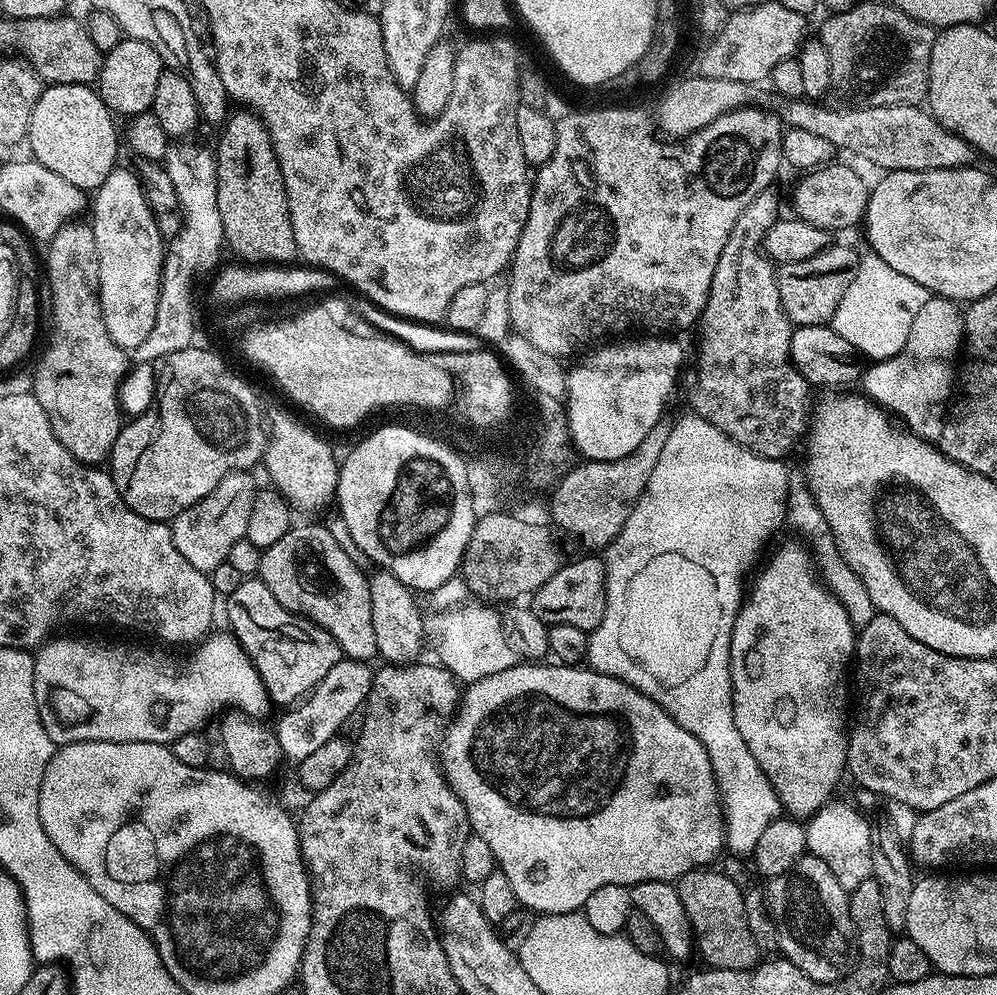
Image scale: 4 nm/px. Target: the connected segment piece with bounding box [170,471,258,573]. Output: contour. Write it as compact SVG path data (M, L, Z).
M251 471L228 472L206 498L194 502L182 514L170 522L174 546L182 557L186 558L195 569L205 573L214 570L214 566L225 563L234 542L244 539L246 525L250 519L250 509L258 491L258 480Z

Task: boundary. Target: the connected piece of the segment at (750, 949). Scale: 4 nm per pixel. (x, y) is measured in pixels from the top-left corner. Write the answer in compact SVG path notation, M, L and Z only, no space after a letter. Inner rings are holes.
M708 866L695 868L675 881L676 892L680 896L688 925L692 927L695 951L705 960L708 968L754 968L761 959L762 950L750 934L744 892L724 872L711 872L712 870Z

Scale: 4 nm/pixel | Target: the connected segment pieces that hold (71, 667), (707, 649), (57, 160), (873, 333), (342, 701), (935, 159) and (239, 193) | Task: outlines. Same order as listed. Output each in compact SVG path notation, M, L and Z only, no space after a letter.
M228 630L224 632L213 631L191 649L192 652L185 660L171 660L160 652L147 652L144 648L119 648L116 644L99 644L96 640L75 640L72 636L64 636L61 640L49 639L40 645L34 656L34 698L40 711L42 726L46 726L46 734L50 734L53 745L63 746L77 744L83 740L101 740L102 742L154 742L155 744L171 745L173 740L187 732L203 729L203 724L225 709L245 712L253 718L264 718L270 709L268 692L263 686L259 672L252 664L252 660L244 652L239 641Z
M687 414L680 421L676 420L672 425L672 433L666 440L665 449L662 450L661 457L658 458L658 464L654 467L653 474L650 475L650 480L646 483L646 488L638 498L636 505L634 506L629 517L626 518L625 525L622 526L621 532L612 540L608 545L606 551L603 553L602 559L604 561L604 569L606 570L606 614L602 614L602 622L588 637L588 655L586 657L587 663L590 665L592 671L601 672L607 676L613 676L618 678L622 682L626 682L630 686L634 686L642 694L646 694L654 702L658 702L658 706L662 706L662 710L666 710L666 714L670 714L670 718L674 718L674 722L678 722L678 726L682 726L682 730L690 730L690 734L694 734L702 746L706 746L706 752L710 754L710 762L712 763L712 769L714 770L714 778L716 779L716 789L720 791L720 798L723 804L722 815L725 822L724 830L724 842L727 851L731 855L748 858L753 855L755 846L758 843L758 838L765 833L766 826L770 826L772 822L779 819L782 816L782 805L780 798L774 786L770 782L770 778L766 778L766 774L762 770L762 766L758 766L758 758L754 758L754 754L750 754L750 746L746 746L746 741L742 739L742 733L738 730L738 726L734 726L734 706L732 705L732 671L730 670L730 642L732 641L732 631L734 630L734 622L736 621L736 615L740 612L740 605L744 603L746 599L746 580L744 584L744 572L751 573L753 571L752 563L756 559L761 559L760 551L764 548L764 543L771 538L776 532L776 527L781 523L782 525L786 520L786 513L788 511L788 478L790 475L789 469L784 469L786 466L784 460L771 460L765 456L759 456L757 452L751 452L749 448L744 448L738 442L734 442L726 434L722 434L722 430L718 430L710 422L706 422L701 416L695 414Z
M86 84L45 87L30 118L26 144L32 147L31 159L46 166L46 170L54 170L58 178L66 178L66 182L74 186L95 190L102 182L106 182L118 164L115 122L113 113L108 111L95 87Z
M868 250L860 257L858 274L854 274L854 282L850 282L846 294L842 294L842 302L838 302L838 310L830 321L834 329L857 353L869 356L869 361L885 360L902 346L906 346L906 338L910 338L910 326L914 326L914 318L918 310L926 306L930 299L927 288L923 288L914 278L906 278L906 274L898 274L898 270L890 270L878 254Z
M342 658L335 663L318 687L314 688L302 703L287 709L287 713L274 724L283 757L298 764L302 758L314 754L323 743L332 740L343 729L341 727L346 720L355 711L357 713L367 701L372 690L373 675L371 665L365 661Z
M807 98L793 100L787 105L787 123L793 128L801 128L810 134L818 134L818 138L826 138L833 149L845 148L872 164L877 164L880 170L897 172L898 170L942 170L943 168L966 168L977 159L978 153L966 138L946 130L933 118L931 111L915 104L895 104L894 106L874 106L873 108L858 108L855 106L839 106L840 108L816 108L813 101Z
M232 110L229 111L228 118L219 132L220 141L214 144L214 155L216 185L218 186L218 214L222 217L225 245L229 249L232 247L232 252L236 255L233 257L250 265L291 265L298 256L294 242L294 226L290 222L290 210L286 198L286 186L282 182L282 170L276 161L276 151L266 126L251 110Z

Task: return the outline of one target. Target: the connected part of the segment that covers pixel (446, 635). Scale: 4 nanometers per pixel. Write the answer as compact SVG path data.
M470 602L441 613L439 663L459 681L469 684L498 674L519 663L520 657L506 642L503 615L482 602Z

